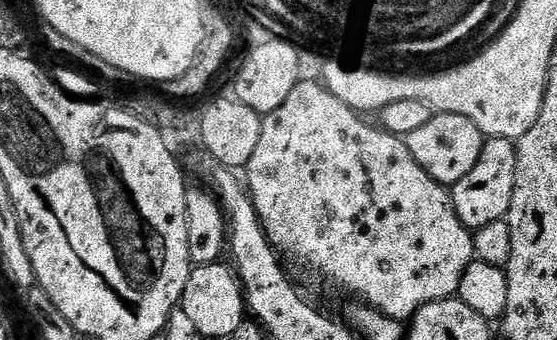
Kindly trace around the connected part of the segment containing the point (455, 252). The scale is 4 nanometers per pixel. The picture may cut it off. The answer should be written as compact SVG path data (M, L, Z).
M304 79L295 87L293 94L285 98L282 106L277 106L277 110L263 117L257 150L253 150L253 158L249 158L245 169L245 187L251 194L251 201L259 215L259 223L263 225L272 248L283 254L288 252L297 263L312 268L317 275L324 276L341 291L356 296L354 298L356 301L384 312L389 318L407 322L426 304L438 300L450 300L458 293L461 278L471 261L475 259L475 238L472 229L466 228L461 218L457 218L450 191L433 178L429 178L425 170L421 170L413 154L409 154L406 143L393 133L383 131L382 127L374 123L366 124L363 120L366 119L349 106L345 106L341 98L333 98L333 94L328 88L323 87L322 83L315 81L314 84L313 81Z

